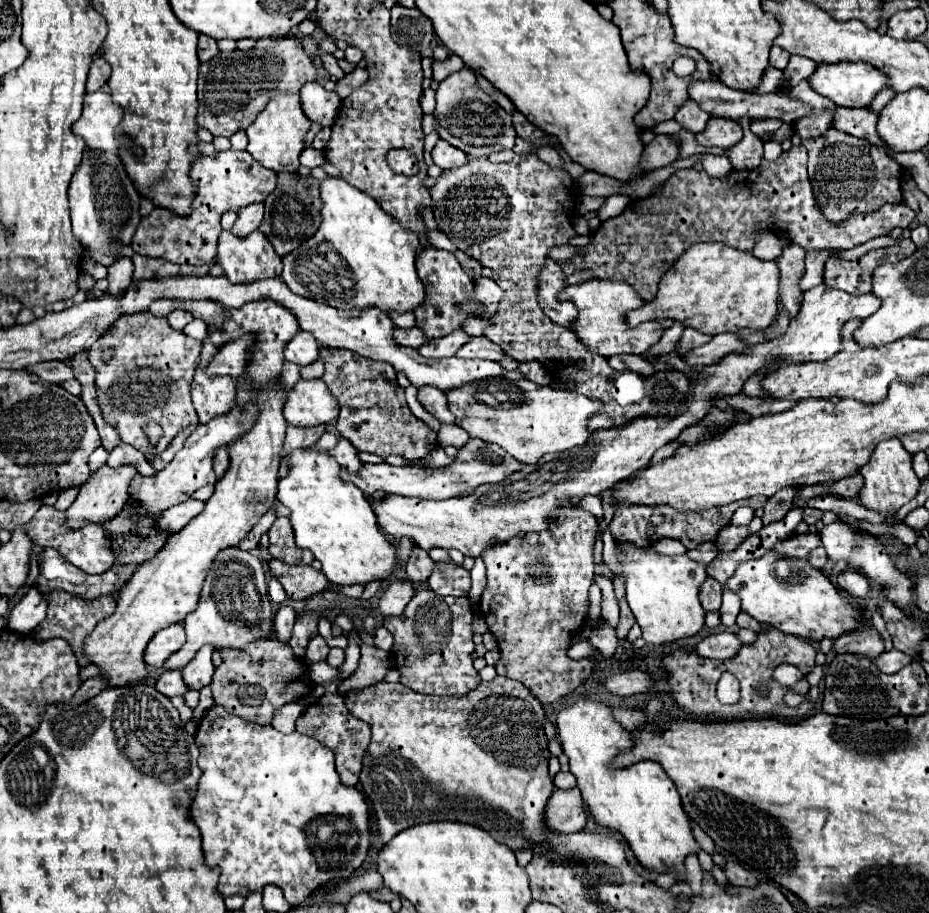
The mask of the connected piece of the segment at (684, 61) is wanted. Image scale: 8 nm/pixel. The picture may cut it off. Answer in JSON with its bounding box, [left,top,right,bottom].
[674,56,696,76]

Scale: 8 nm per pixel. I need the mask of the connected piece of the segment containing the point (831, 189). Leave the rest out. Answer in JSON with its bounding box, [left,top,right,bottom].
[802,128,902,222]

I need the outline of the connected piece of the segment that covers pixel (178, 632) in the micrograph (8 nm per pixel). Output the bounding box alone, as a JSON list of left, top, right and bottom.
[144,624,186,668]

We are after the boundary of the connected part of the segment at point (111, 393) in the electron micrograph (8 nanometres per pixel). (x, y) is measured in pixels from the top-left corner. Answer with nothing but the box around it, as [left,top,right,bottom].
[88,312,202,456]

